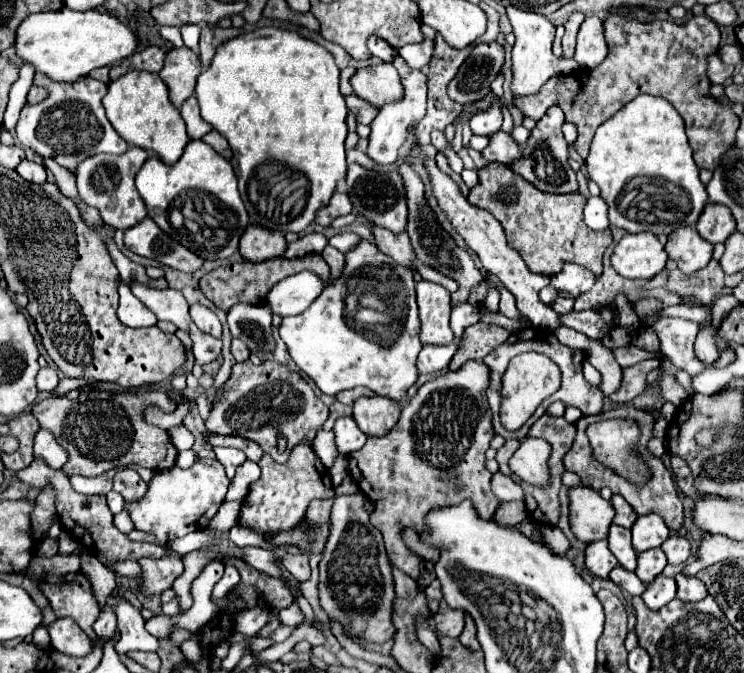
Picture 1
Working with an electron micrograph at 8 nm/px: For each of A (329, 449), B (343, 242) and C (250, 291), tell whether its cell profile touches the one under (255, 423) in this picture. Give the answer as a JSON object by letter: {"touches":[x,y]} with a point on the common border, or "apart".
{"A":{"touches":[315,435]},"B":"apart","C":"apart"}

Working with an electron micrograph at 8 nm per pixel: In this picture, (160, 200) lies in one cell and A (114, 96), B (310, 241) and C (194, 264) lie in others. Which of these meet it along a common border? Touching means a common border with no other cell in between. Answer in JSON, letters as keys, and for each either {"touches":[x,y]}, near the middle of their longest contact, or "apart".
{"A":{"touches":[171,163]},"B":"apart","C":{"touches":[175,239]}}

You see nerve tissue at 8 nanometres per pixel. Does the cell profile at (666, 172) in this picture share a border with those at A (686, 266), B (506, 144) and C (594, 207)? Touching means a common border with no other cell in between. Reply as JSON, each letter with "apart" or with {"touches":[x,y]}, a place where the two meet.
{"A":{"touches":[681,227]},"B":"apart","C":{"touches":[607,209]}}

